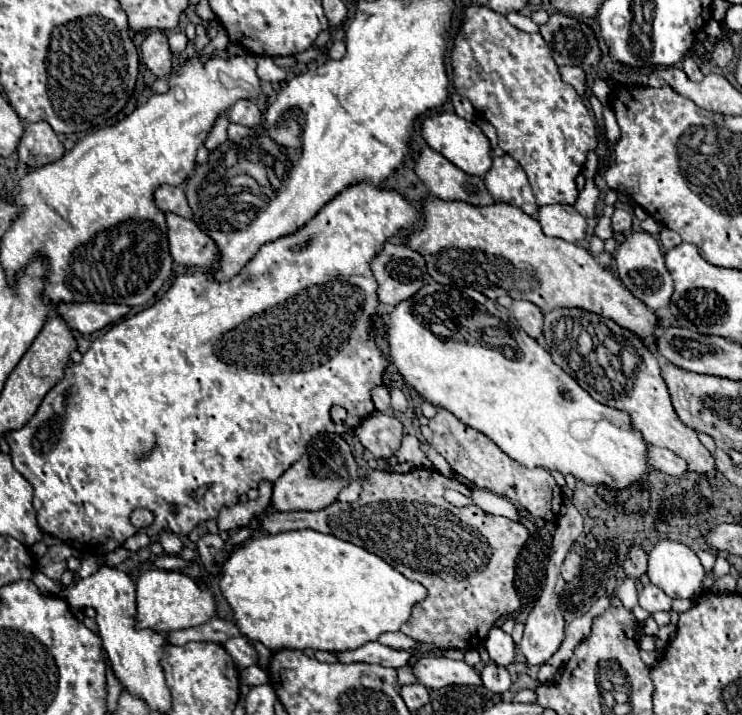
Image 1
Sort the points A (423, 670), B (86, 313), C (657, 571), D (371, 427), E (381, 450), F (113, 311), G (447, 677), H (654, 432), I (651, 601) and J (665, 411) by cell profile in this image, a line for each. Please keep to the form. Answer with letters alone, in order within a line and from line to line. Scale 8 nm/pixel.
A G
B F
C
D E
H J
I

